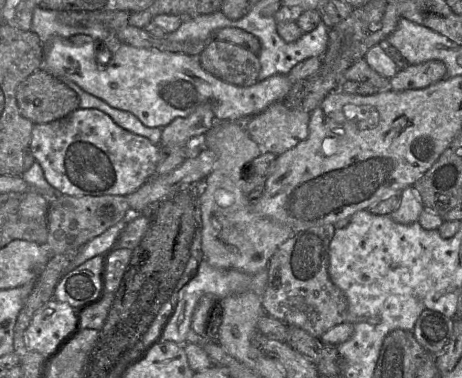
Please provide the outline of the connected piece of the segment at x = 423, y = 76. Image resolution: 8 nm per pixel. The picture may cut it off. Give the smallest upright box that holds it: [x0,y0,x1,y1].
[389,60,446,91]

